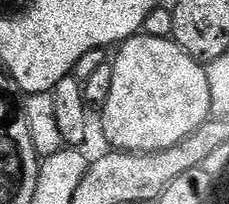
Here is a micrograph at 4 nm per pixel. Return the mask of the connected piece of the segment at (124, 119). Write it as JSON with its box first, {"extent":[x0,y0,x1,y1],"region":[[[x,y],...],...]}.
{"extent":[102,35,212,153],"region":[[[137,35],[129,37],[127,41],[119,46],[116,61],[111,62],[114,71],[114,83],[110,83],[110,99],[106,99],[106,103],[102,107],[104,113],[104,137],[113,145],[111,148],[116,151],[125,153],[157,153],[160,149],[166,147],[174,147],[174,143],[178,143],[182,139],[186,139],[186,135],[190,135],[204,121],[209,120],[212,113],[212,104],[210,103],[210,83],[208,82],[207,68],[201,62],[196,61],[190,55],[186,55],[186,51],[182,51],[176,42],[167,37],[149,37],[147,35]]]}

